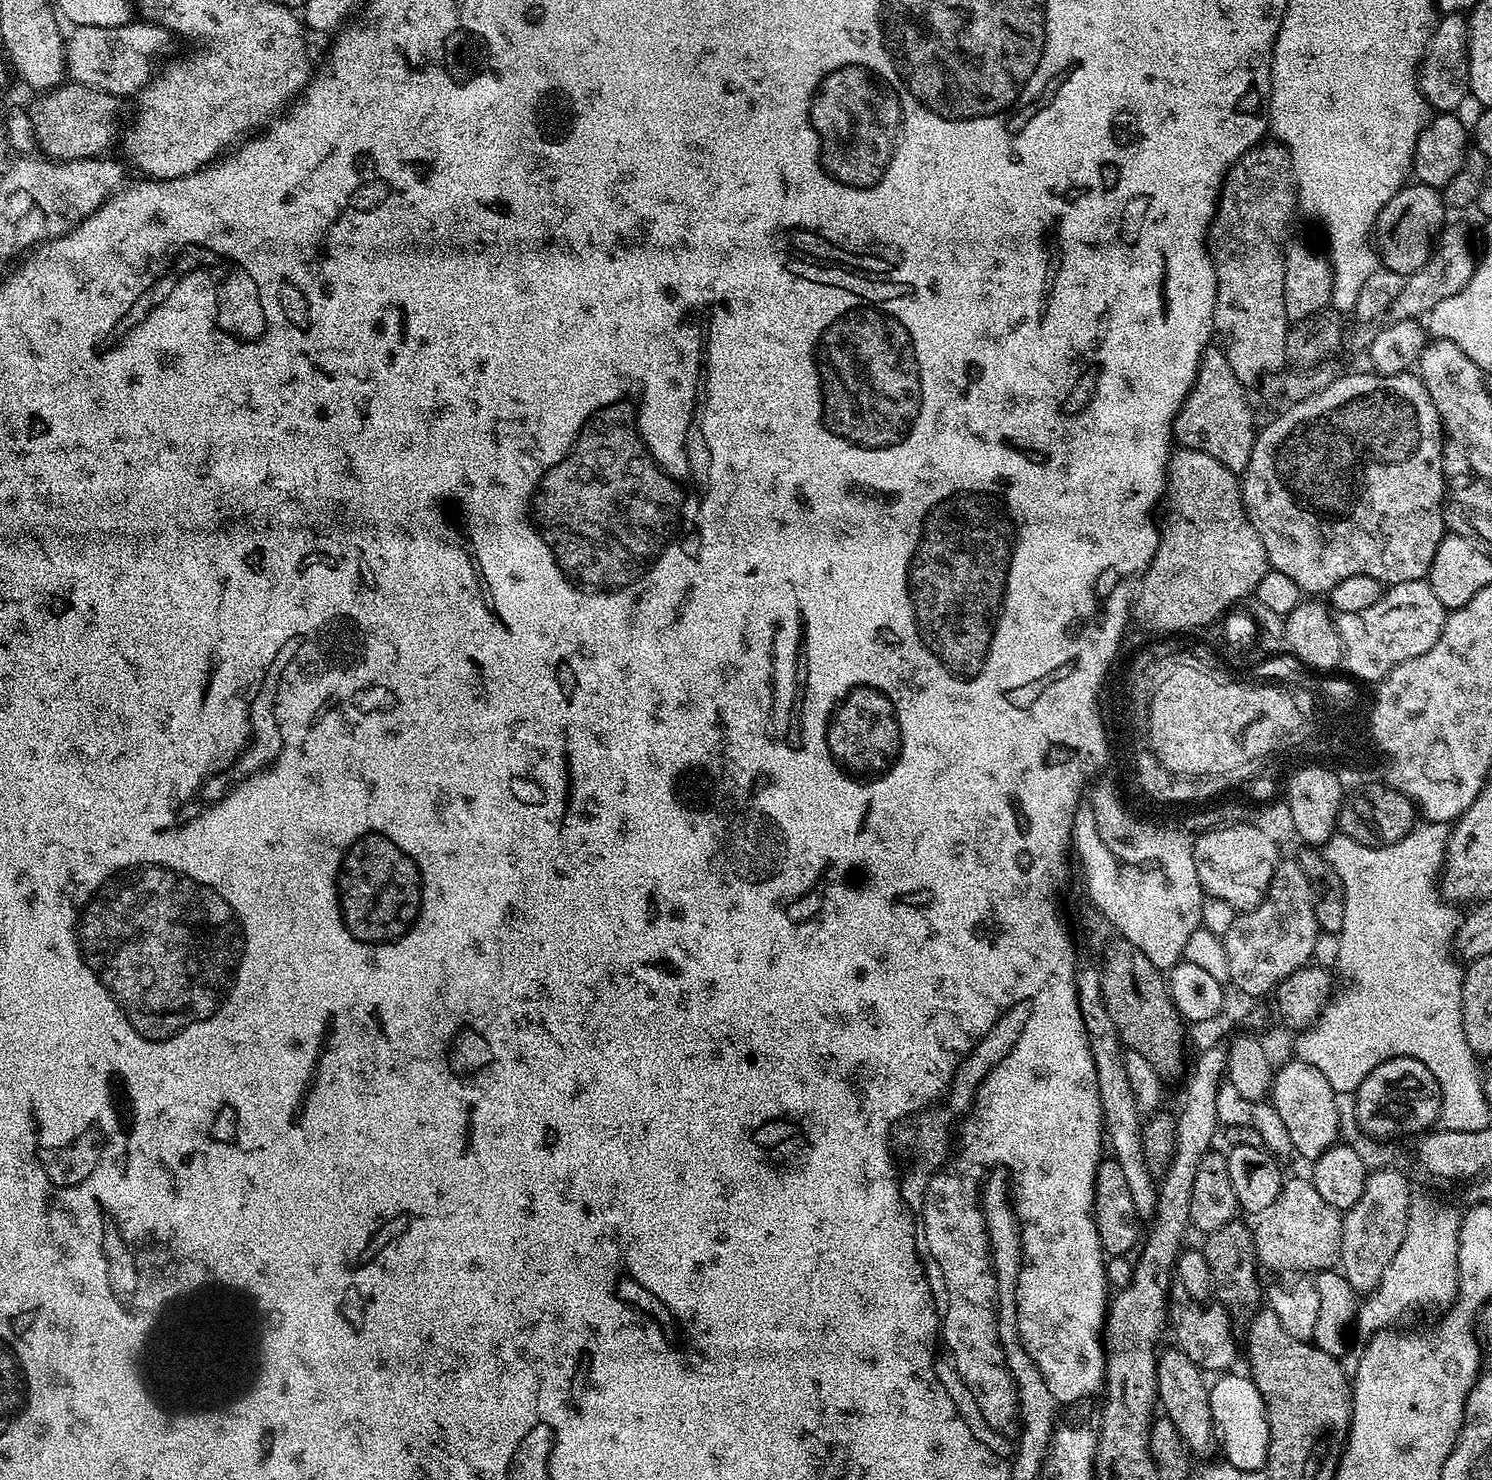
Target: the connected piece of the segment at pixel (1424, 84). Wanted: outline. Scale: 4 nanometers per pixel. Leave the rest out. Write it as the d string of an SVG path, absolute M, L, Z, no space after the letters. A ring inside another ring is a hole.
M1445 12L1436 21L1432 37L1420 61L1418 79L1420 92L1426 98L1429 109L1440 114L1452 114L1470 96L1470 58L1468 57L1468 16L1462 12Z

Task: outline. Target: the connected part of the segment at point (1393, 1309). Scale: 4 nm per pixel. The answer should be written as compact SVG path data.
M1413 1202L1408 1211L1408 1229L1398 1254L1390 1258L1390 1266L1382 1282L1373 1292L1367 1293L1359 1305L1355 1327L1364 1334L1380 1332L1401 1323L1400 1319L1411 1308L1447 1309L1460 1290L1458 1270L1458 1234L1461 1213L1448 1204L1419 1204Z

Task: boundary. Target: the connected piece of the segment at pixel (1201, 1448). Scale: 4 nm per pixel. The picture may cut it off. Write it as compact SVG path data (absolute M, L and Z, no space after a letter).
M1176 1346L1159 1353L1156 1363L1157 1399L1163 1413L1171 1418L1193 1455L1208 1454L1216 1446L1216 1431L1209 1404L1209 1383L1203 1371Z

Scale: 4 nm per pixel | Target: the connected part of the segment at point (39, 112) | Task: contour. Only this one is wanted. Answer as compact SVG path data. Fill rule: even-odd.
M65 82L56 88L41 91L37 96L40 97L30 105L30 111L32 113L34 134L36 135L36 146L45 157L53 160L81 160L82 158L90 158L91 156L103 157L107 153L104 151L115 140L117 143L118 129L121 127L121 101L117 97L94 90L85 84L75 82Z

